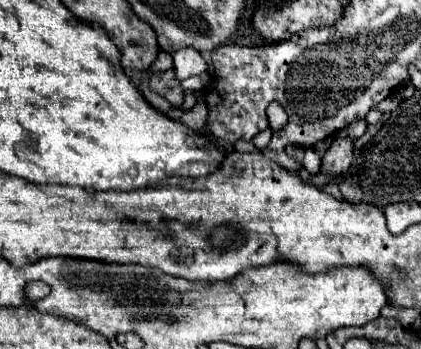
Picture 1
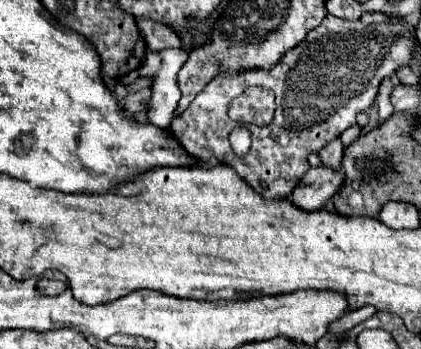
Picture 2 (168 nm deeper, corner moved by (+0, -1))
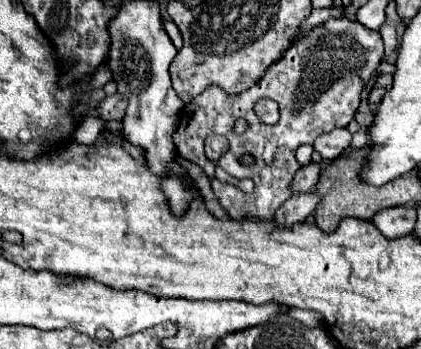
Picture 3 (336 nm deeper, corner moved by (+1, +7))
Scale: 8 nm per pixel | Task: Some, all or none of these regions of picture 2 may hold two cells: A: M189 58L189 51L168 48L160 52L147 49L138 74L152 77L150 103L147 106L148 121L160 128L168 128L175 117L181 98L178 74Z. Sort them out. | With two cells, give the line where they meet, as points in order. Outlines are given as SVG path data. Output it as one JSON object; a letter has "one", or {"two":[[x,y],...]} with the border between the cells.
{"A":"one"}

